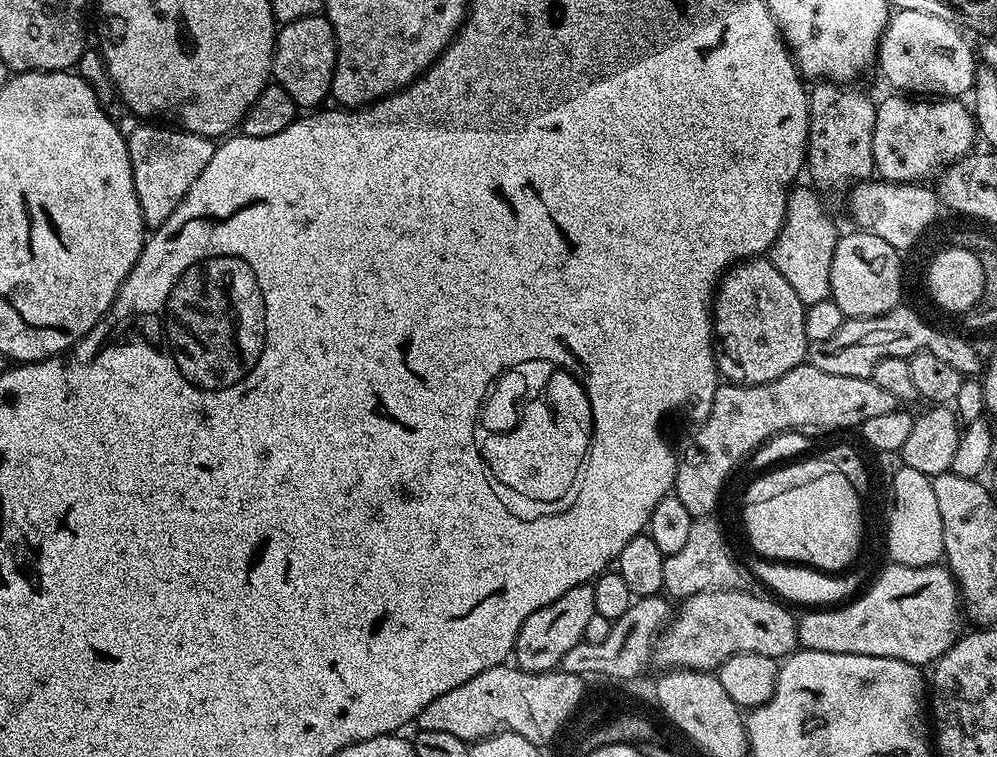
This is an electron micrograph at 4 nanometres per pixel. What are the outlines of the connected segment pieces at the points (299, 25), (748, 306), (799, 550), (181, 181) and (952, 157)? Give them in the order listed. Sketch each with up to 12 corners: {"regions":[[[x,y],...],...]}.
{"regions":[[[327,15],[276,33],[271,79],[312,110],[332,90],[336,35]],[[768,258],[720,277],[729,384],[805,363],[806,305]],[[832,471],[747,505],[757,557],[840,574],[862,496]],[[141,123],[126,137],[134,194],[161,228],[217,141]],[[960,98],[876,106],[879,179],[927,181],[973,151]]]}

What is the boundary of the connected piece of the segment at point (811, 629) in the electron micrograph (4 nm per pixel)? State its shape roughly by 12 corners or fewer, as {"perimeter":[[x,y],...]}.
{"perimeter":[[893,562],[799,647],[931,665],[956,643],[952,573]]}

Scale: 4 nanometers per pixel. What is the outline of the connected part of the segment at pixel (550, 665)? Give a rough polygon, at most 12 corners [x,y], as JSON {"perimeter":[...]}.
{"perimeter":[[591,583],[566,590],[522,626],[514,664],[559,669],[597,616]]}

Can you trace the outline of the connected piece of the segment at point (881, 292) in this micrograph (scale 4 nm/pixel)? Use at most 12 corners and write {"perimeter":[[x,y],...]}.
{"perimeter":[[870,231],[843,233],[830,299],[845,318],[902,304],[901,253]]}

